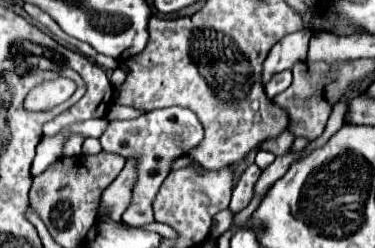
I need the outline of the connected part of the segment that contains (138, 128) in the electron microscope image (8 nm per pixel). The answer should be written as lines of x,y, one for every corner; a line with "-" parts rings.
166,107
148,111
138,119
132,121
110,121
108,129
100,137
102,149
110,153
118,153
122,157
136,157
138,159
138,183
134,185
134,197
122,221
132,227
144,227
146,223
154,221
153,201
160,186
170,171
174,159
186,155
192,147
202,141
202,125
190,109
184,107

